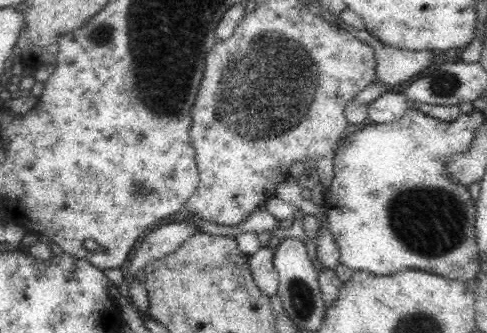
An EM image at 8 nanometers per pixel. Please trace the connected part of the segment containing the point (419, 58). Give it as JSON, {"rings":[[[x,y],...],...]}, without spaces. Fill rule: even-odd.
{"rings":[[[351,26],[342,27],[349,33],[357,36],[361,42],[367,43],[369,46],[374,48],[374,56],[375,60],[377,60],[377,67],[375,67],[375,79],[377,79],[379,83],[385,83],[385,85],[387,85],[390,89],[394,86],[398,86],[400,83],[403,83],[403,81],[407,81],[407,79],[414,76],[416,73],[418,74],[420,71],[423,71],[423,69],[432,62],[432,55],[429,50],[409,51],[397,49],[381,43],[378,38],[370,35],[369,31],[366,29],[357,30]]]}

